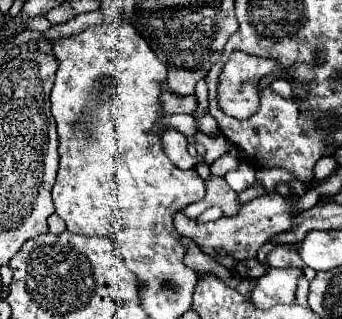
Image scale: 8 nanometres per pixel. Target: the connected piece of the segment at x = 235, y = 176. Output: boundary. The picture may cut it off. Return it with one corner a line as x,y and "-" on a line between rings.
243,159
243,167
237,167
235,171
227,173
225,181
231,185
233,191
241,193
241,191
245,191
247,187
251,187
255,183
255,167
249,161

